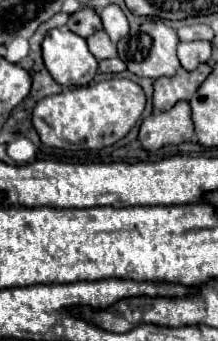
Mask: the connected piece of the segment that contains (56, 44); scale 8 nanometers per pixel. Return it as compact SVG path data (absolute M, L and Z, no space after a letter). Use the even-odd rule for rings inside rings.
M53 28L47 32L47 36L43 40L43 62L49 70L49 74L53 76L53 80L61 86L87 86L97 72L97 60L89 52L87 42L69 30Z

